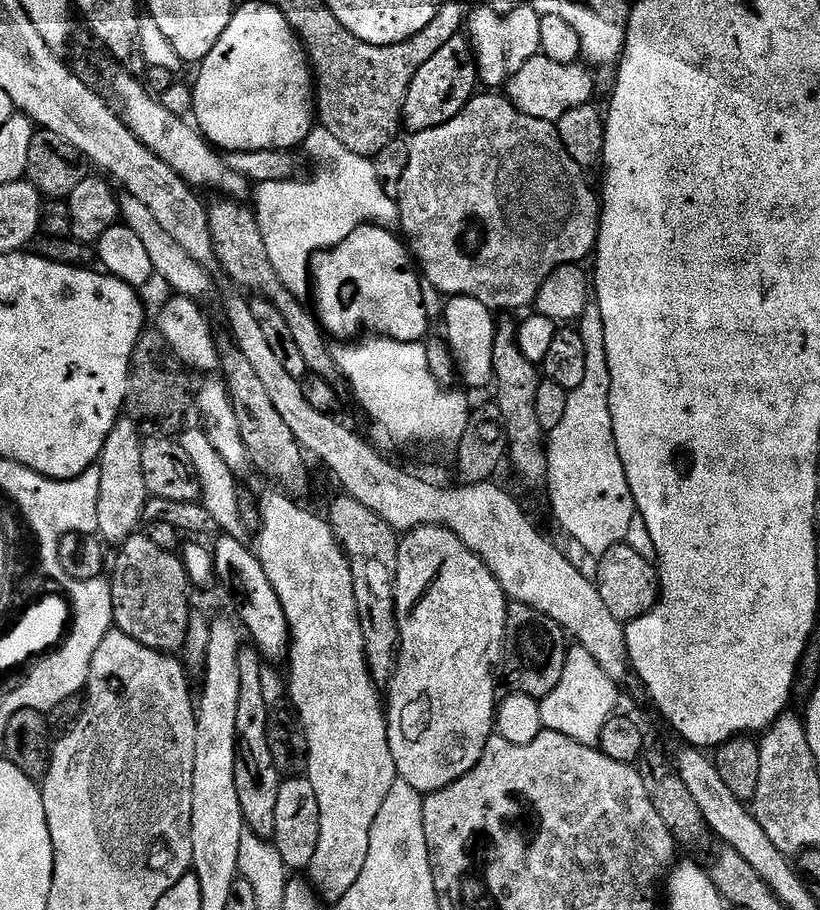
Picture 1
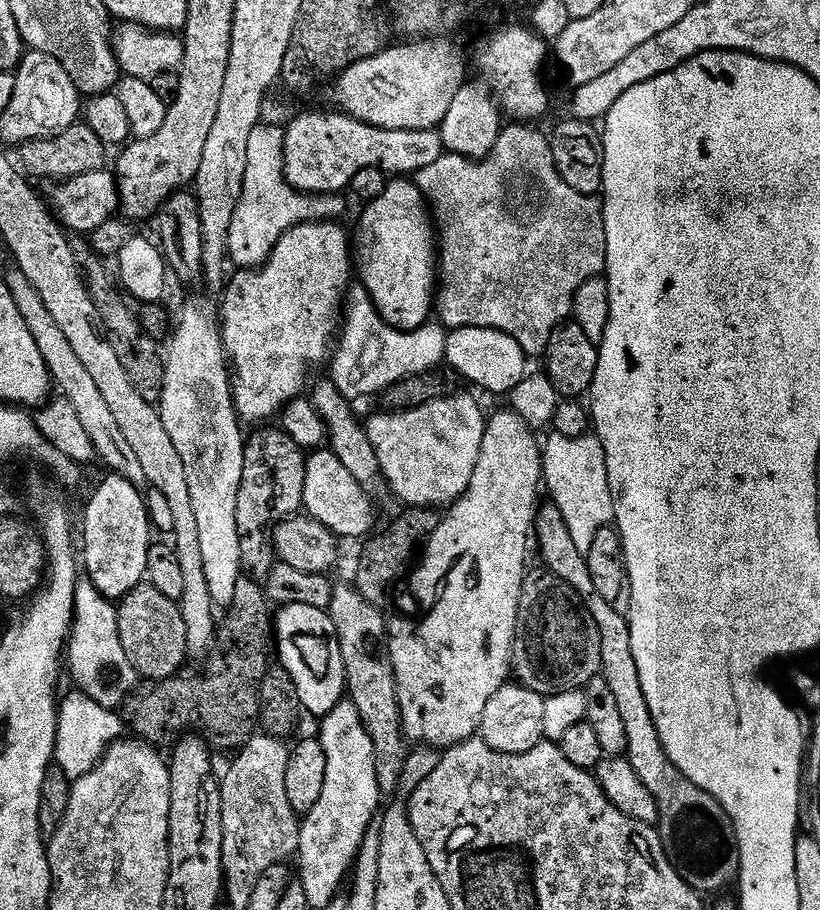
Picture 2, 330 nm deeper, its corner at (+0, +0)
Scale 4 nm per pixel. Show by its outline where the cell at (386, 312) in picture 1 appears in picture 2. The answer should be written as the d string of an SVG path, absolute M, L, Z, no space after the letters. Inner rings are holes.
M392 178L389 179L386 190L382 190L382 194L378 194L378 198L367 201L365 208L368 209L360 216L360 229L357 230L356 236L354 232L354 264L358 269L359 283L364 285L365 290L370 294L373 306L378 310L378 314L391 328L397 328L400 332L413 332L415 328L429 323L434 312L434 228L430 223L428 201L424 199L418 186L411 179Z

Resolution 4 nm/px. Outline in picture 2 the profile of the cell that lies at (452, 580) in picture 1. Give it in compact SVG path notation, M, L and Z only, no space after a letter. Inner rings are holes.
M505 410L505 412L496 412L487 417L486 423L484 425L484 433L482 434L482 450L478 454L478 466L474 466L474 474L470 478L470 482L468 483L468 489L464 492L464 495L460 497L459 500L456 501L455 504L451 505L447 509L448 517L445 518L444 521L441 522L440 525L437 526L436 529L433 527L431 529L432 537L428 540L428 545L423 548L422 551L419 553L418 559L415 561L414 567L411 569L412 572L412 596L414 599L416 599L416 609L413 610L412 613L409 614L408 620L404 616L400 616L397 618L396 621L389 623L386 628L386 639L388 641L388 656L392 660L392 669L394 670L394 678L396 679L396 705L400 707L400 726L403 732L403 735L405 737L408 736L410 739L412 739L412 742L415 742L416 744L427 744L434 748L439 748L441 750L447 750L457 744L461 744L463 740L471 740L473 737L479 733L480 730L480 723L482 722L482 714L486 710L486 702L490 698L494 698L494 694L498 694L498 690L502 687L504 687L506 681L509 679L510 676L510 669L512 666L512 643L514 642L514 638L516 637L516 615L518 614L518 606L520 605L520 591L522 590L522 586L524 585L524 577L526 575L526 569L529 567L528 564L528 544L530 548L530 533L533 531L534 528L534 521L536 518L536 513L538 511L538 501L541 499L542 496L542 477L544 474L544 458L542 455L542 444L541 441L538 439L536 441L537 433L533 430L531 426L528 425L526 421L521 418L517 412L511 411L511 410Z

